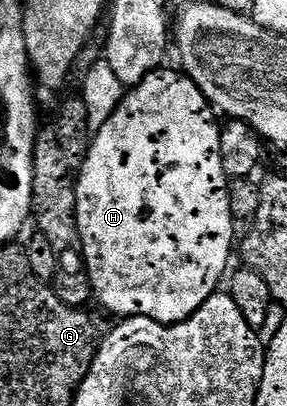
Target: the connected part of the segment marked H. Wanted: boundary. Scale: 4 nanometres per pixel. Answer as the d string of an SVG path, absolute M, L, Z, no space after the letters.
M160 68L136 86L130 87L113 116L105 120L100 130L94 131L91 145L87 148L87 156L77 170L75 191L77 224L83 241L83 260L97 302L99 298L100 304L109 313L119 314L123 318L148 318L172 326L174 322L184 322L186 318L193 316L193 312L197 312L197 308L201 308L201 304L205 304L205 300L209 300L209 296L220 289L219 281L222 280L223 273L224 278L228 273L227 261L231 258L231 241L235 238L237 226L231 221L231 209L227 199L229 179L221 168L221 126L218 121L215 123L216 111L192 78L188 78L186 73L174 74L167 69Z

